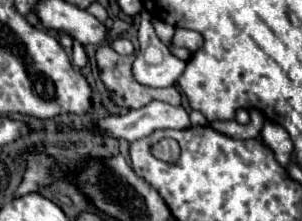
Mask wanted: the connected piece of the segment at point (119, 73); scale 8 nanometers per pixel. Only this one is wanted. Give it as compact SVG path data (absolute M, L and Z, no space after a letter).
M99 45L97 49L97 67L99 67L101 81L109 91L115 93L117 105L129 109L141 109L153 99L167 101L171 105L181 105L181 95L175 87L153 89L153 87L139 85L133 79L133 69L131 69L133 59L135 59L133 55L129 57L119 55L111 45Z

